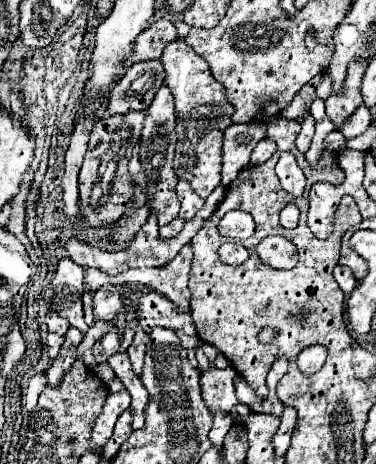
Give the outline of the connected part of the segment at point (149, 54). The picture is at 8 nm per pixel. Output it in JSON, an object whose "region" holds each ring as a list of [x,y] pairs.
{"region":[[[162,18],[158,22],[154,22],[150,28],[146,28],[138,38],[136,38],[136,54],[132,54],[130,64],[140,62],[140,60],[152,60],[152,58],[160,58],[164,46],[172,40],[176,40],[176,28],[170,20]]]}

